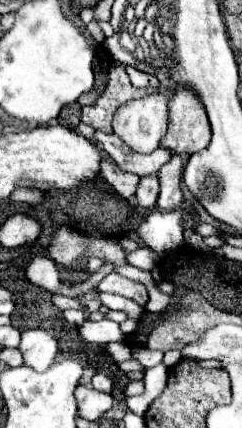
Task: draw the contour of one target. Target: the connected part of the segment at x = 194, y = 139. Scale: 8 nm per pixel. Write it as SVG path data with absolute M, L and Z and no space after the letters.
M177 86L169 102L169 128L161 146L169 148L173 154L191 156L207 148L209 140L211 126L203 102L193 88Z

